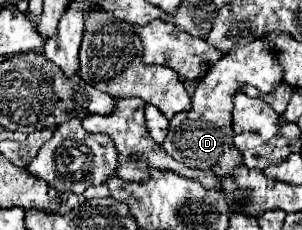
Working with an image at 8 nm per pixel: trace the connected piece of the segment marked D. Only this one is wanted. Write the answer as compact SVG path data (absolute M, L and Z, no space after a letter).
M252 40L244 46L234 46L232 52L222 56L214 68L200 80L194 96L192 96L192 110L180 112L170 120L168 136L162 148L178 162L186 164L188 168L198 170L212 170L224 182L228 194L242 198L240 190L232 184L230 176L232 170L240 166L240 154L232 144L232 96L244 84L252 84L262 94L274 92L284 78L284 68L278 62L278 50L274 50L266 40Z

